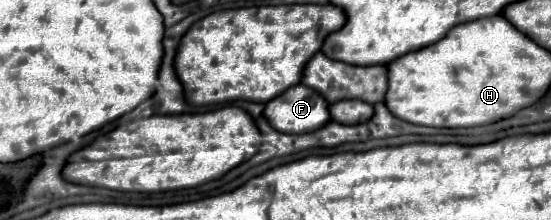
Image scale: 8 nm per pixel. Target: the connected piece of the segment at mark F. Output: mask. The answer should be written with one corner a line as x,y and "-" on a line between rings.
296,85
296,89
288,89
284,97
268,101
262,115
280,133
310,133
330,121
324,97
306,85

